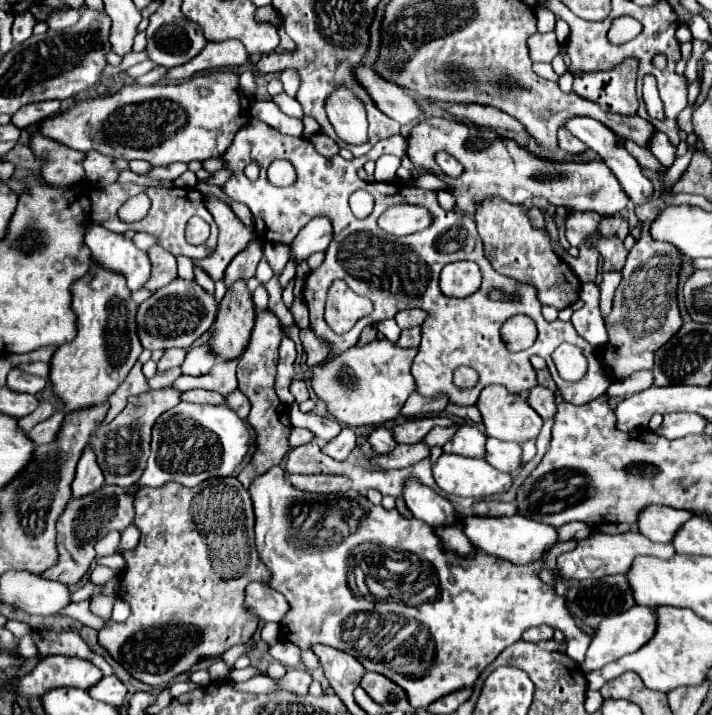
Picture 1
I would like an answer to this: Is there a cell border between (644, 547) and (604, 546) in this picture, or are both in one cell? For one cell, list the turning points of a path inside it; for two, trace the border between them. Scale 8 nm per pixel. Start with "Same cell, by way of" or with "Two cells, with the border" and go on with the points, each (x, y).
Same cell, by way of (624, 544)

